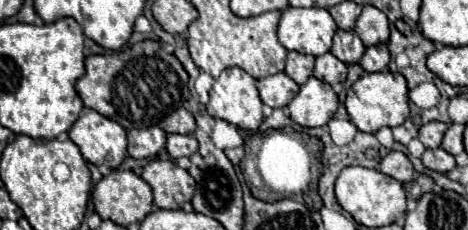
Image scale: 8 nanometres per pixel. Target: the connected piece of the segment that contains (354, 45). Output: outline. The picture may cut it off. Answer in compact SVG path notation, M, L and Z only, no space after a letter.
M338 30L334 34L334 44L330 52L344 64L356 64L362 58L364 50L366 46L362 44L362 40L356 36L354 30Z

